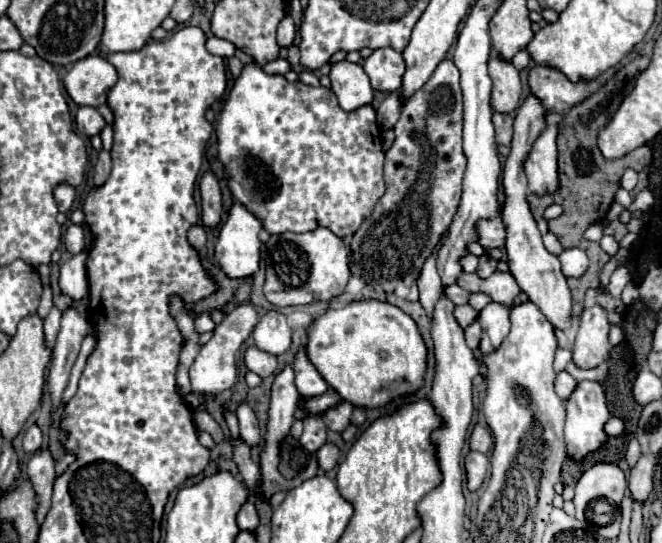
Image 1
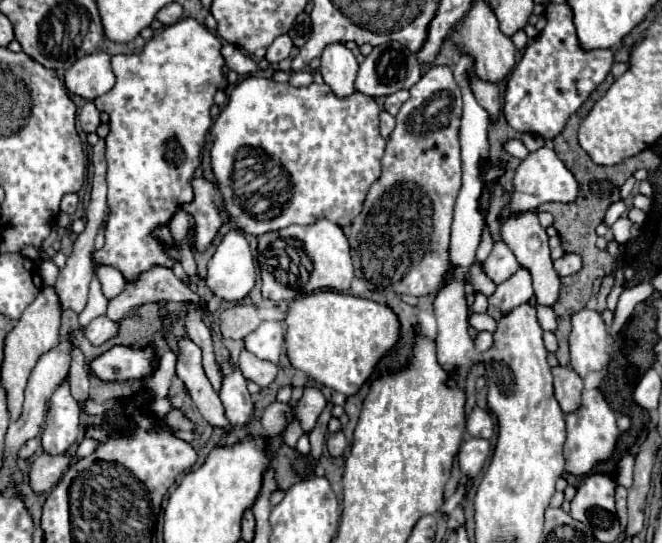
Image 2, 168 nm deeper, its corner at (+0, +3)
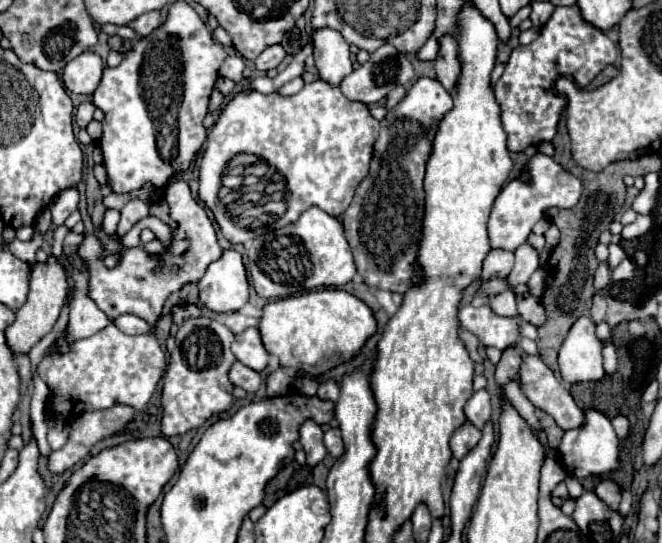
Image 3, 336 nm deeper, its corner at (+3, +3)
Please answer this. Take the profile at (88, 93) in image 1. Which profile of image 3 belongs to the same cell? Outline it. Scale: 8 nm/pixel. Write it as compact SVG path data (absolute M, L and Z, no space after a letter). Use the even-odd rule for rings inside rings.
M86 51L84 55L78 55L64 67L62 79L66 89L70 89L72 93L88 95L94 93L94 89L98 87L102 79L102 71L104 71L102 59L96 53Z

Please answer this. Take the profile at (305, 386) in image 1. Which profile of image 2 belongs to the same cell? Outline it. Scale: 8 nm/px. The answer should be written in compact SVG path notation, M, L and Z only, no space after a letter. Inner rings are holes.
M305 387L303 389L303 397L297 403L295 415L299 417L305 433L309 433L313 429L317 417L321 415L323 407L327 407L327 403L329 403L329 399L321 393L321 389L317 389L317 387Z

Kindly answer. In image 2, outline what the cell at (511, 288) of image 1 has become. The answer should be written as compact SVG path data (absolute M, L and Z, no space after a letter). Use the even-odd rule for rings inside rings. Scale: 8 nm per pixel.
M503 241L495 243L491 255L485 259L483 265L485 265L487 277L489 277L495 285L507 281L507 279L519 269L519 263L517 263L515 255L511 253L511 249L509 249Z

